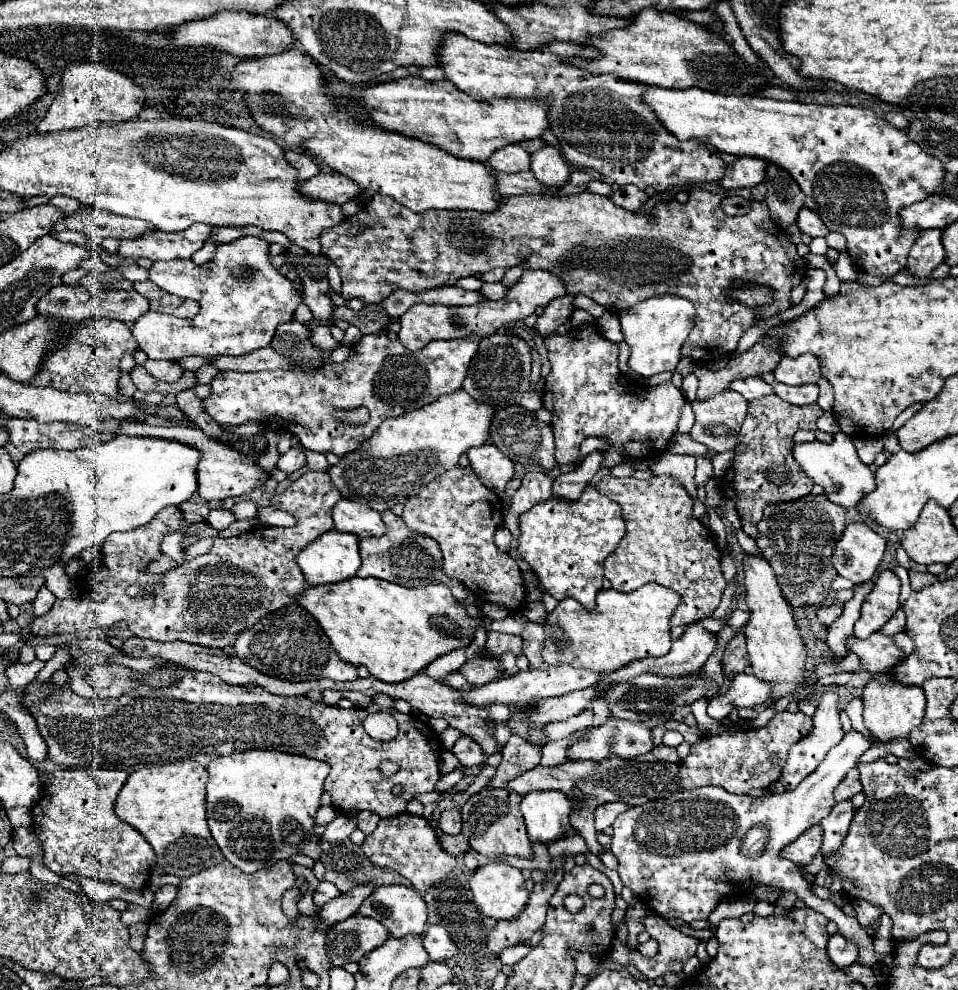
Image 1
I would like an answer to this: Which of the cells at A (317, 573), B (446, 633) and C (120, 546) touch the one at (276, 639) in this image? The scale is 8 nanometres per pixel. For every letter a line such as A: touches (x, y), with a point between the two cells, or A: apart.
A: apart
B: touches (325, 634)
C: touches (260, 618)

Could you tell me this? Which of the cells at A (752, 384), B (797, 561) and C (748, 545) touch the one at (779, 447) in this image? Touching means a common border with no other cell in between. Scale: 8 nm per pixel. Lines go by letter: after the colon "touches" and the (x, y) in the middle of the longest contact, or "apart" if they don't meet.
A: touches (761, 397)
B: touches (775, 502)
C: touches (747, 533)

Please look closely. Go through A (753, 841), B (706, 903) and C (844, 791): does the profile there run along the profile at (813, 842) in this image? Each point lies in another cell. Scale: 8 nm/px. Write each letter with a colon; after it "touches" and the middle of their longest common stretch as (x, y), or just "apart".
A: apart
B: touches (795, 841)
C: apart

